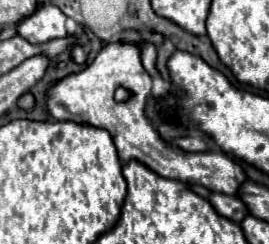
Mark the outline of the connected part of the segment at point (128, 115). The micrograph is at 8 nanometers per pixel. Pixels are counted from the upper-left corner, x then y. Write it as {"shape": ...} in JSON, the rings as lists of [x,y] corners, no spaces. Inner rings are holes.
{"shape":[[[146,31],[146,37],[142,41],[110,41],[102,47],[102,51],[86,63],[80,71],[68,73],[66,77],[54,81],[46,89],[46,109],[52,119],[56,121],[78,121],[78,123],[90,123],[94,127],[106,129],[114,145],[118,149],[118,157],[122,161],[138,159],[140,163],[148,165],[152,171],[156,171],[160,177],[176,179],[184,183],[198,183],[208,187],[216,193],[226,195],[238,195],[242,183],[246,183],[246,173],[240,163],[236,163],[228,153],[224,151],[206,151],[206,153],[190,153],[180,147],[170,145],[164,141],[150,121],[144,115],[146,97],[152,91],[152,79],[142,67],[142,49],[146,43],[162,45],[164,35],[158,31]],[[116,87],[128,87],[132,95],[120,103],[114,99]]]}

